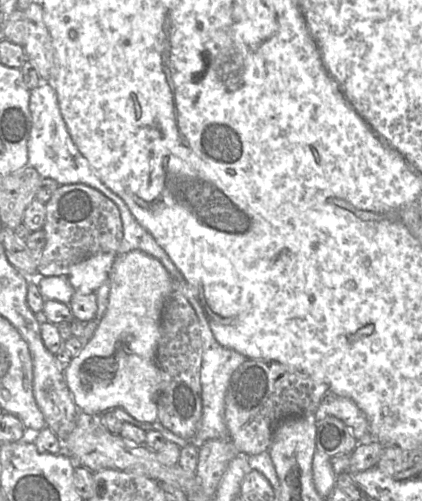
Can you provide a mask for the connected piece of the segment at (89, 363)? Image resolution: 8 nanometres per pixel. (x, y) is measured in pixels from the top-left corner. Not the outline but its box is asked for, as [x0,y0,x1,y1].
[64,251,173,423]

